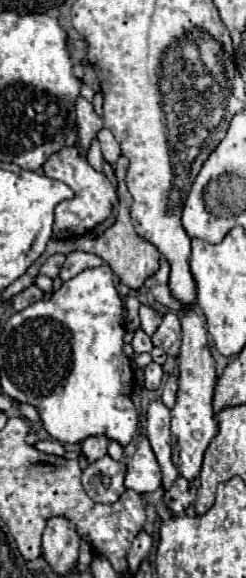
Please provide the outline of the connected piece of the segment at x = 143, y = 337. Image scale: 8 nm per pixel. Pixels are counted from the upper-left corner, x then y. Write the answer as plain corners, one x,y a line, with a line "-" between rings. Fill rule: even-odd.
137,328
137,330
135,330
131,346
133,346
133,350
135,350
137,354
141,354
141,352
151,352
151,348
153,348
151,338
149,338
141,328

